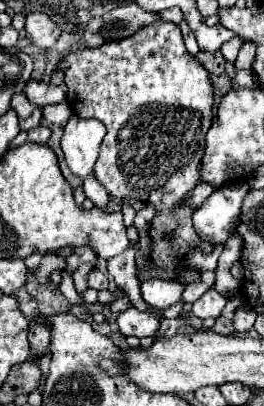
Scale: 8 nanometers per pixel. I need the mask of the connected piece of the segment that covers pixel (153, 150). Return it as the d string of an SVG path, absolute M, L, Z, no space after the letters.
M159 20L157 24L149 24L149 26L141 28L139 32L135 32L133 36L129 36L125 40L113 40L113 42L103 44L101 48L83 48L83 50L77 50L73 54L67 54L59 66L65 70L65 84L69 88L69 92L67 92L69 106L79 116L83 116L83 118L97 118L97 120L101 120L105 124L105 128L107 128L107 134L105 134L103 144L101 144L99 158L95 162L95 176L97 176L97 180L107 188L107 192L113 198L117 198L117 200L141 200L145 204L151 204L157 210L157 214L153 218L153 226L149 228L149 238L151 238L151 244L149 244L149 264L145 268L137 270L137 278L141 282L149 280L149 278L177 280L179 268L183 266L183 262L187 260L187 254L191 250L201 248L201 252L205 256L213 252L213 248L205 248L205 244L201 244L201 240L197 240L197 232L193 230L193 222L191 222L195 206L189 204L189 192L199 184L199 178L201 178L201 156L203 156L203 150L205 150L205 134L207 134L207 130L211 126L211 120L213 120L213 92L215 90L213 90L213 82L209 78L209 72L205 72L205 68L199 64L199 60L195 60L195 56L191 56L185 50L183 38L179 34L179 26L173 24L173 22L163 22L163 20Z

